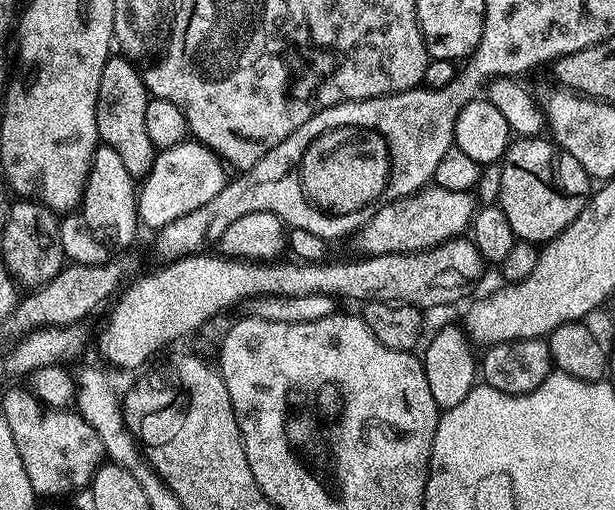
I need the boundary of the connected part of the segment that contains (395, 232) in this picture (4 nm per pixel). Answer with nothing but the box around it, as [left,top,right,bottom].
[357,186,477,256]

